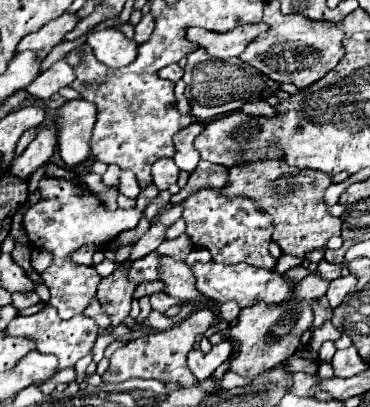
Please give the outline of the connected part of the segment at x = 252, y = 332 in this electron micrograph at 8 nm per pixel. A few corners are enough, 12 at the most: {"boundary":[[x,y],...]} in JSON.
{"boundary":[[312,272],[280,308],[246,308],[218,332],[240,346],[228,370],[252,378],[288,360],[328,280]]}

